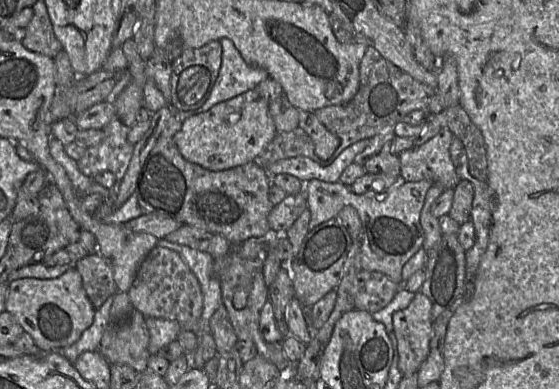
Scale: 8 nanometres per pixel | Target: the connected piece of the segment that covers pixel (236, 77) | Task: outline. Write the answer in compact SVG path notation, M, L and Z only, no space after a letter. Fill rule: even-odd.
M221 38L219 41L222 45L222 63L211 94L198 109L175 111L175 116L182 122L193 115L208 111L215 104L254 89L269 77L263 68L247 64L230 39Z

